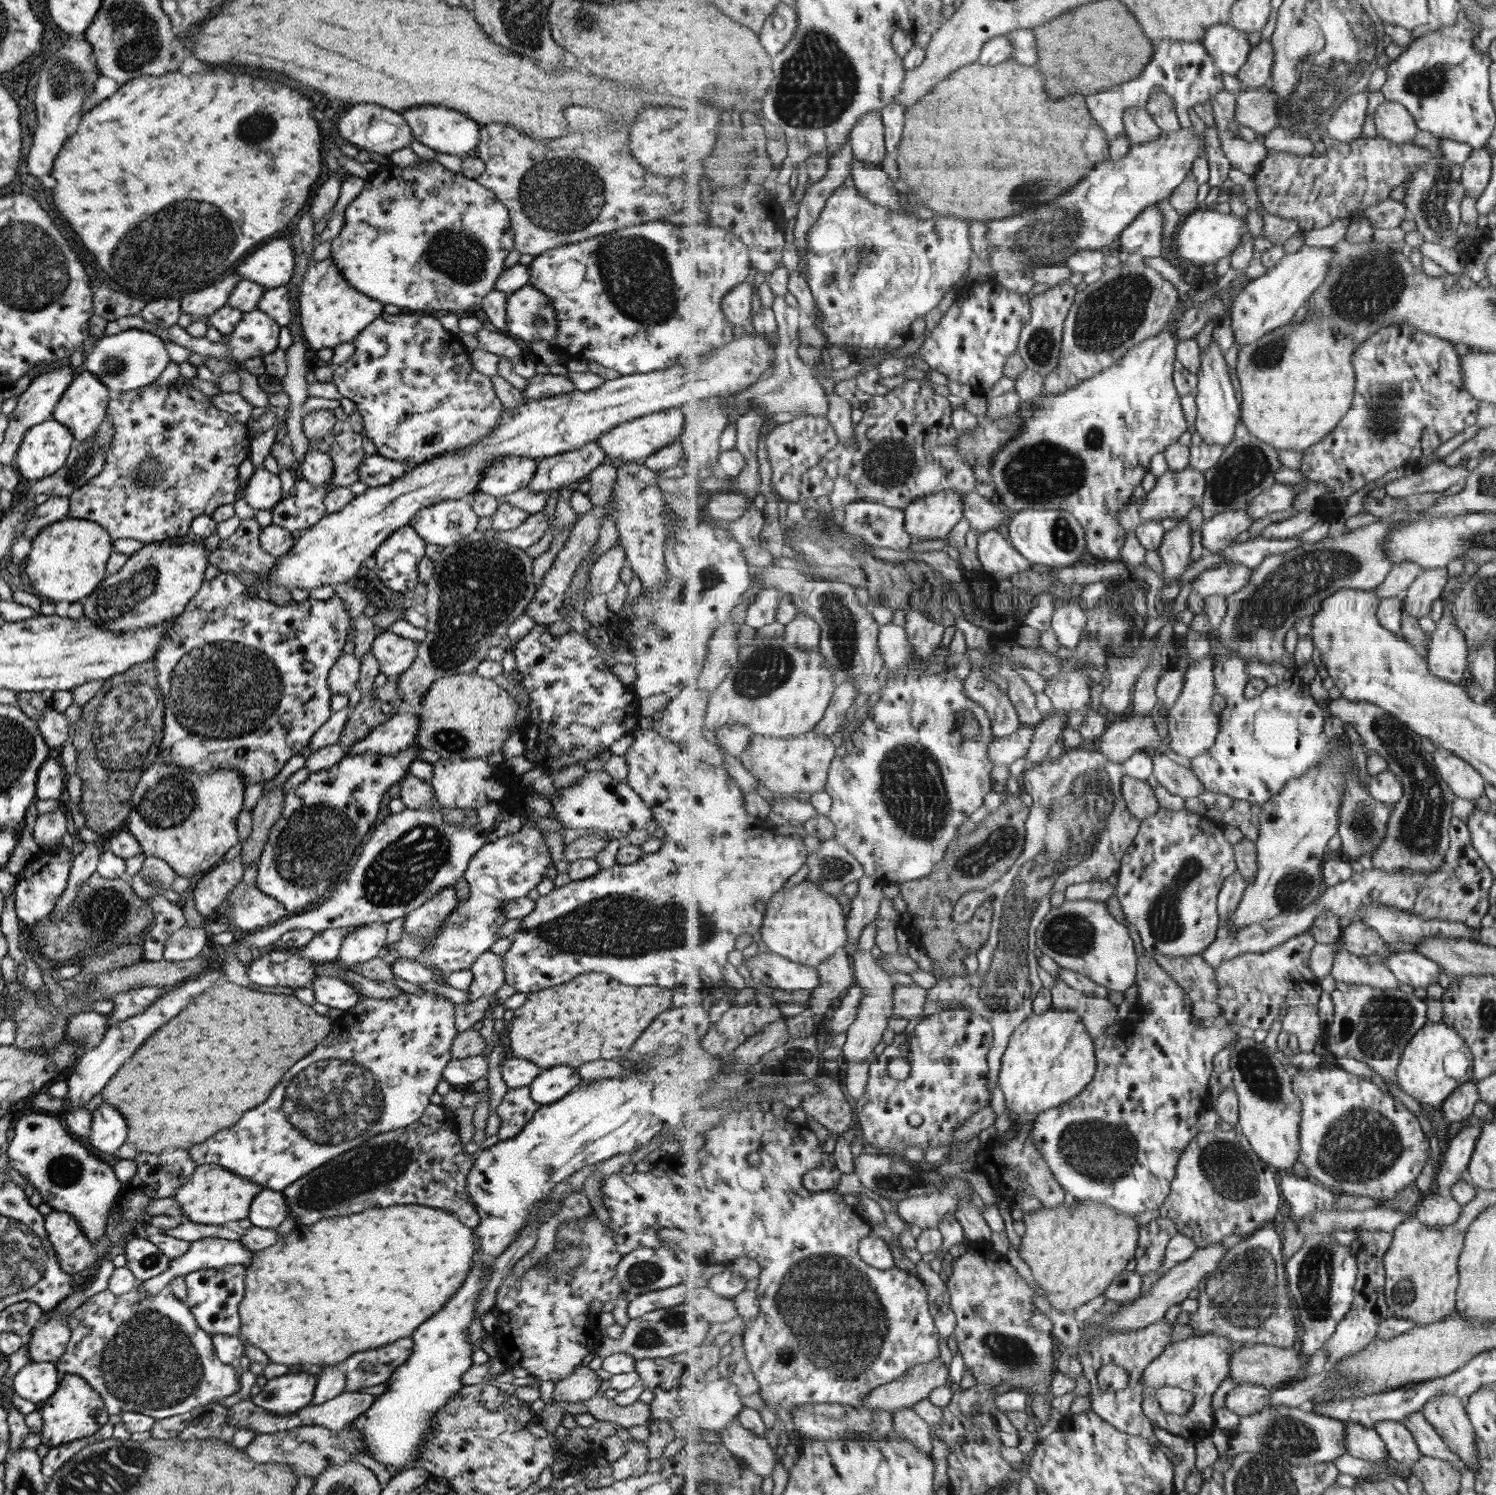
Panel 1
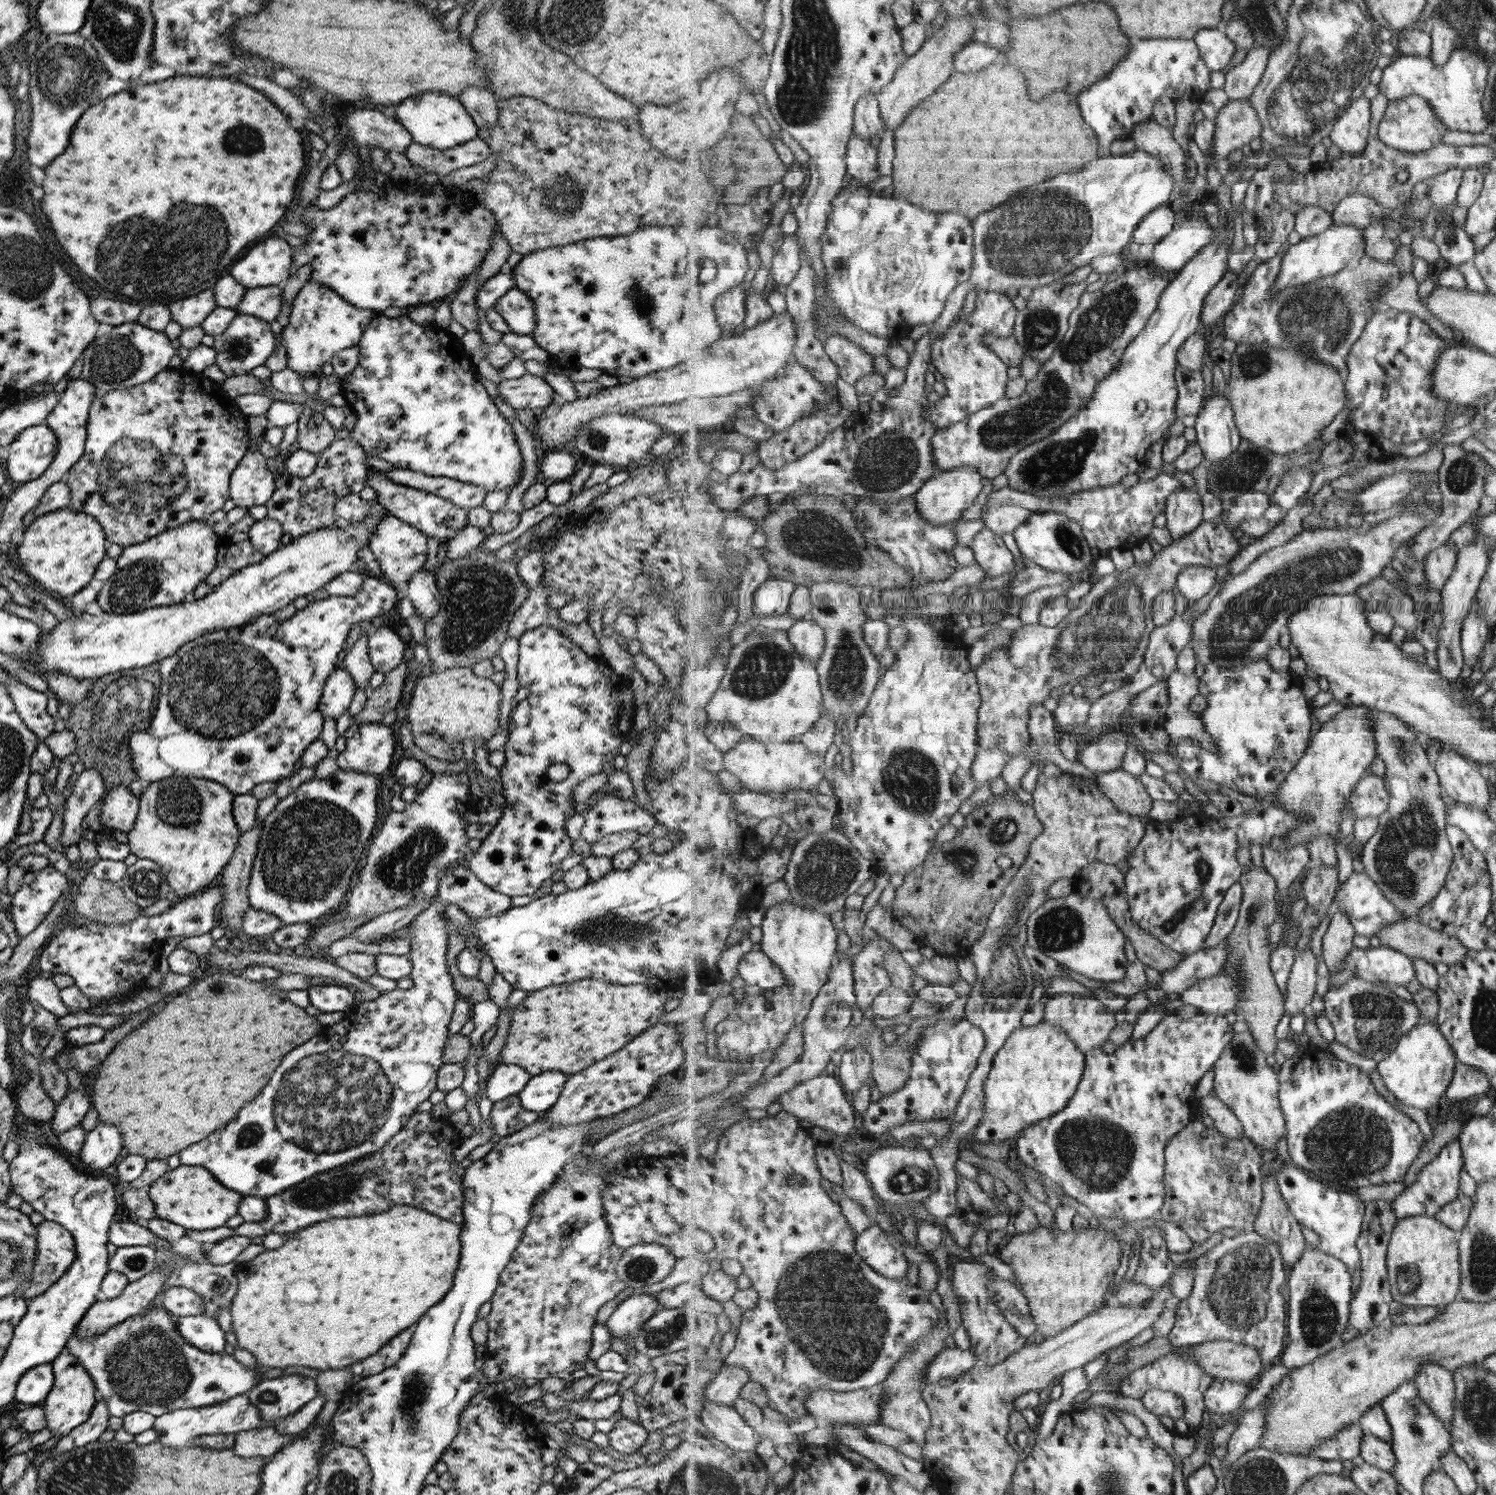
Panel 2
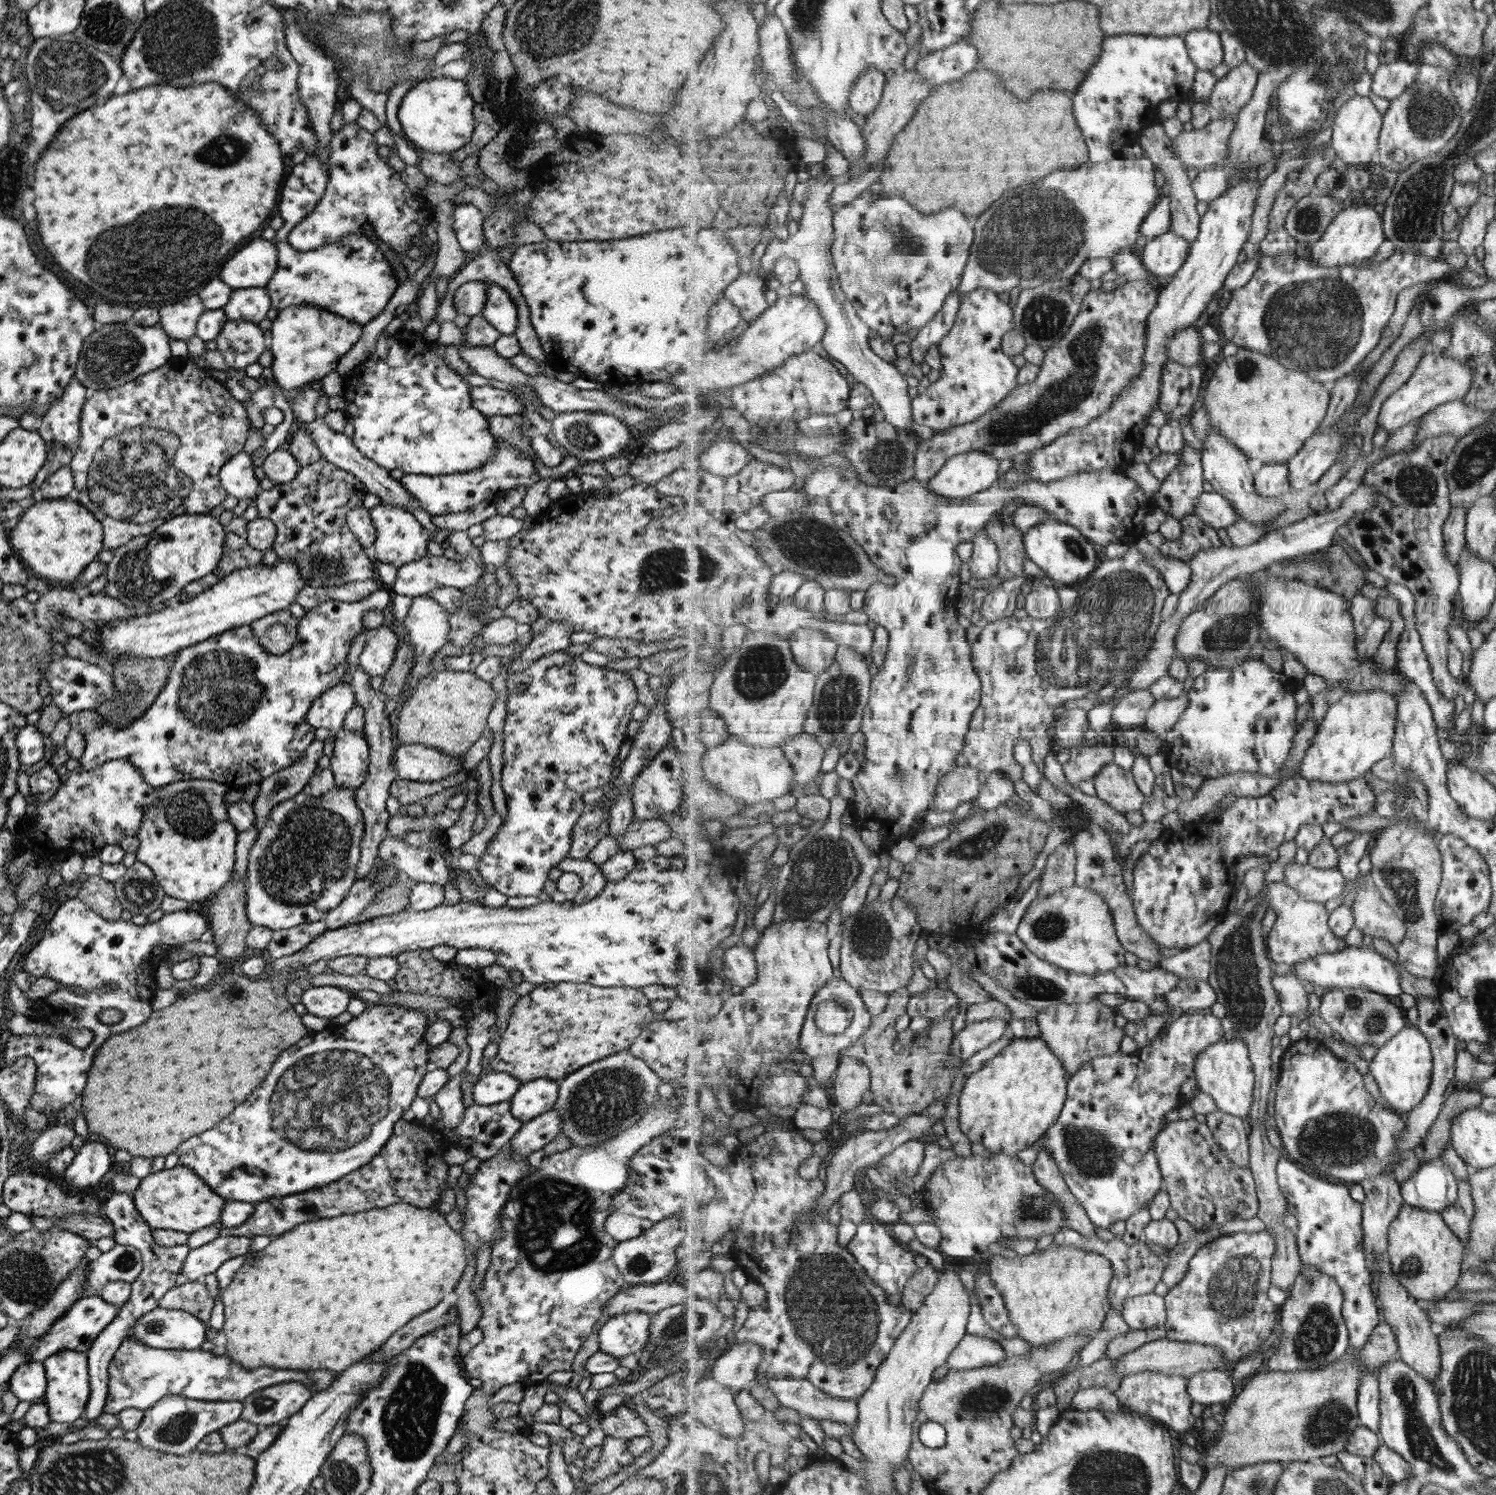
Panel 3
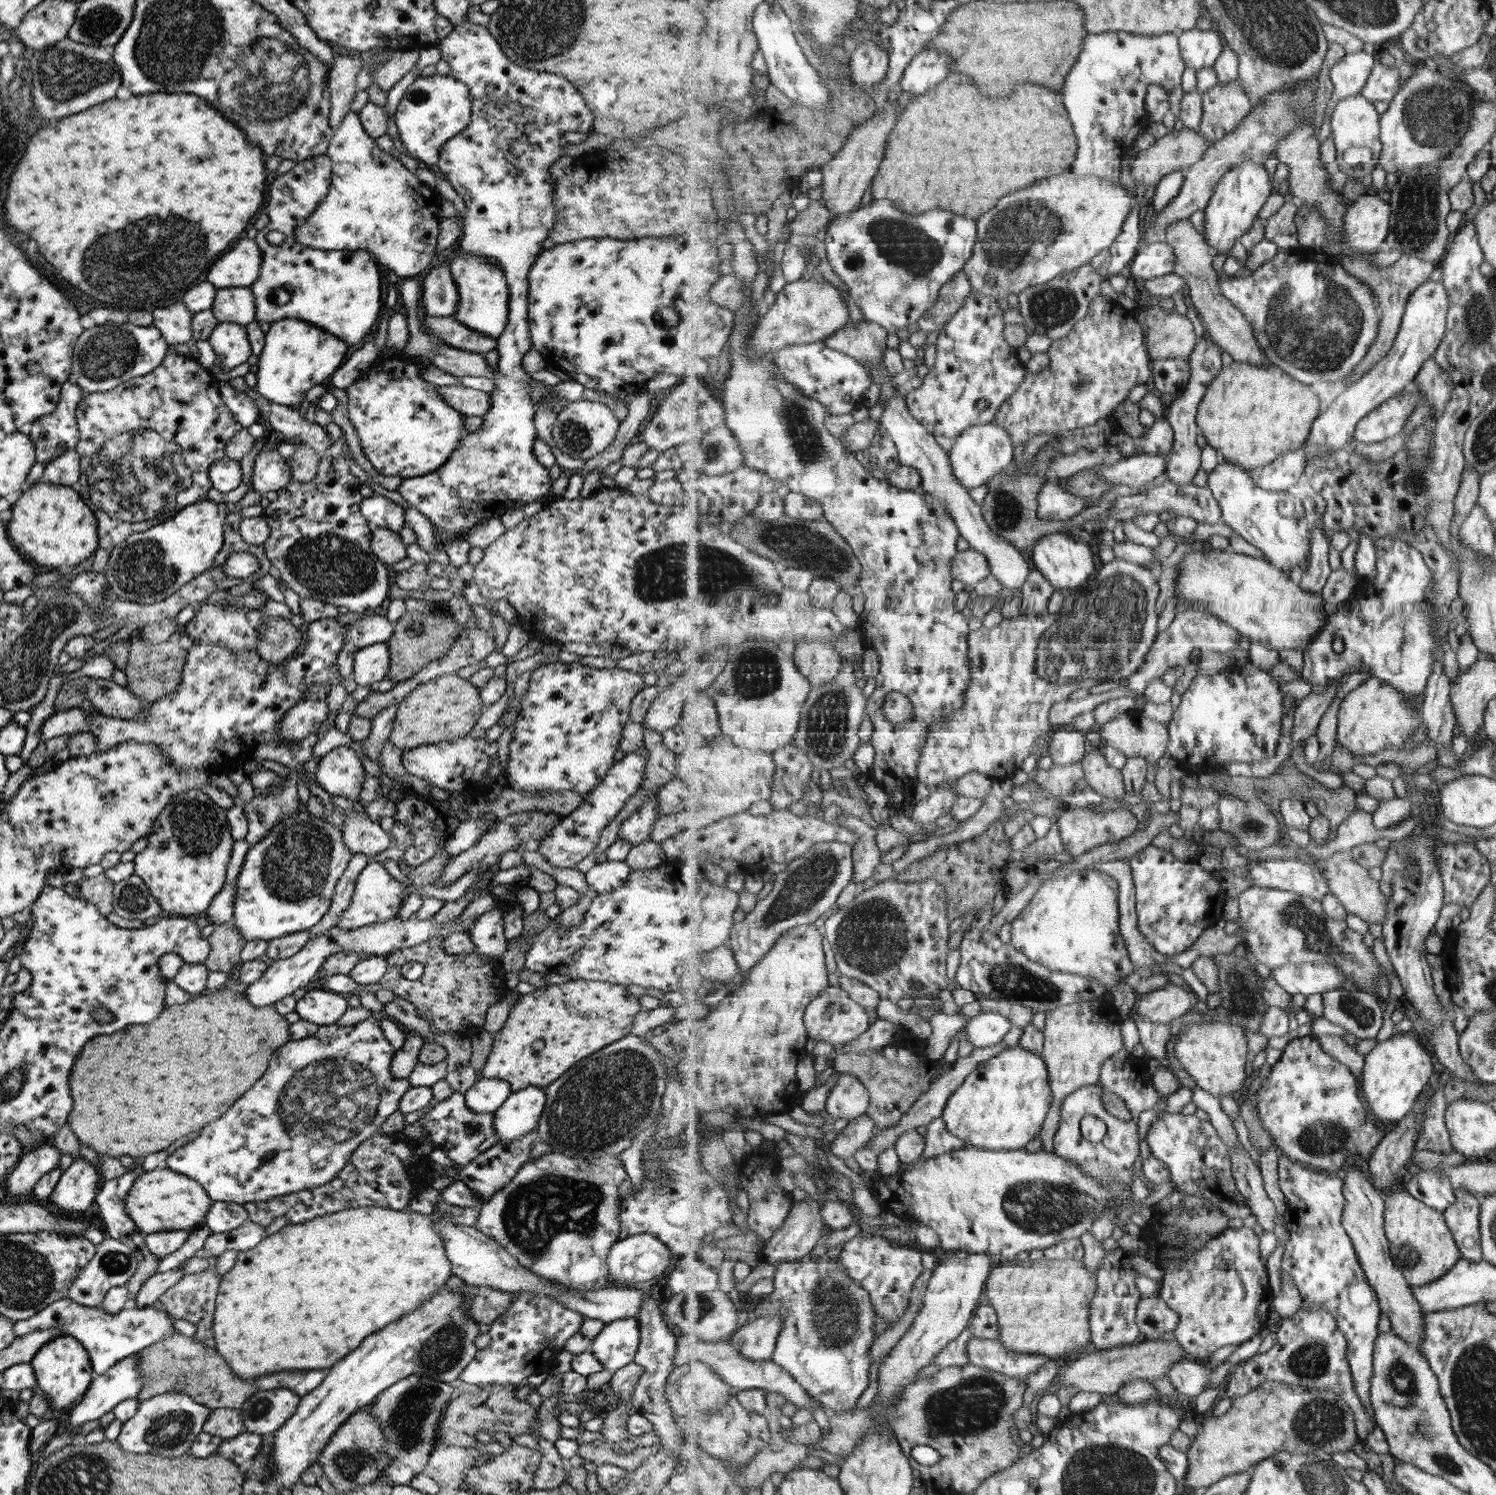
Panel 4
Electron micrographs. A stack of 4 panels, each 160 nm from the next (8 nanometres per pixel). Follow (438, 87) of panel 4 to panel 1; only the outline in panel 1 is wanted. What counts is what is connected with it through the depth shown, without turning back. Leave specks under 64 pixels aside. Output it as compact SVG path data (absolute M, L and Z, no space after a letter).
M419 106L400 113L412 132L412 138L431 148L435 153L453 154L462 158L475 149L478 143L480 124L466 117L463 113L441 106Z

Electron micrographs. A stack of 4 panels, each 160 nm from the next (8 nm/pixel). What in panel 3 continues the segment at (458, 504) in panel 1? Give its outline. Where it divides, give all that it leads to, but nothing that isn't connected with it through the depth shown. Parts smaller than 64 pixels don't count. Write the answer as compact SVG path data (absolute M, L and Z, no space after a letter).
M313 419L311 422L305 423L304 428L306 428L306 432L310 434L313 444L319 449L321 459L335 464L335 467L349 474L351 479L356 479L358 482L361 482L366 493L379 498L379 504L385 504L385 506L391 506L391 508L399 508L399 510L403 510L403 512L410 512L411 509L423 510L419 507L419 502L403 489L400 481L393 480L390 477L389 471L381 469L379 464L373 463L373 461L359 453L349 437L343 435L343 433L333 432L322 419Z

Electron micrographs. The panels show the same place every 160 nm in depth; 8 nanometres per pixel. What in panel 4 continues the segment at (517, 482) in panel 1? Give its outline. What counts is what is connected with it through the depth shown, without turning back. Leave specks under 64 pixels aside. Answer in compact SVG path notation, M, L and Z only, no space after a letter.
M395 349L395 353L393 353L391 357L385 358L380 357L379 353L379 355L373 360L376 362L376 365L371 367L371 362L370 366L368 366L368 368L363 371L359 378L353 381L353 384L350 384L346 389L344 389L347 397L346 409L348 419L351 421L351 424L353 425L353 428L355 429L355 432L359 438L361 452L369 461L369 464L371 464L373 469L379 473L380 477L398 476L401 478L401 480L403 480L417 476L424 476L429 472L433 472L433 470L437 470L437 468L440 468L441 464L447 462L447 460L449 460L449 454L453 454L453 450L457 448L457 444L459 444L461 440L465 440L464 437L461 438L461 424L466 416L460 412L457 412L456 410L453 410L450 406L447 406L442 401L442 398L440 398L440 396L438 396L438 392L436 392L438 385L429 384L418 377L421 367L416 366L416 364L414 364L412 361L413 359L415 359L415 357L407 354L403 350Z

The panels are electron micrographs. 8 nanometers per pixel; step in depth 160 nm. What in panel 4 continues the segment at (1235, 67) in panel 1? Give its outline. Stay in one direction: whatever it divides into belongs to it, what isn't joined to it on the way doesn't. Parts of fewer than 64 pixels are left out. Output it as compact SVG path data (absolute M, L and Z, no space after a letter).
M1216 29L1189 30L1181 33L1180 48L1186 66L1192 69L1213 67L1226 44Z

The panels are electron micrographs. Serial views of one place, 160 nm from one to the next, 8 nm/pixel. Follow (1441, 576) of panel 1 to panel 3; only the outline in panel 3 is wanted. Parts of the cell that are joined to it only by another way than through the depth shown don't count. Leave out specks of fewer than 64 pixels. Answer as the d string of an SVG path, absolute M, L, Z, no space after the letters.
M1465 506L1452 508L1452 514L1443 527L1443 534L1446 540L1446 549L1448 557L1453 564L1458 566L1460 572L1460 554L1468 544L1466 539L1468 510Z

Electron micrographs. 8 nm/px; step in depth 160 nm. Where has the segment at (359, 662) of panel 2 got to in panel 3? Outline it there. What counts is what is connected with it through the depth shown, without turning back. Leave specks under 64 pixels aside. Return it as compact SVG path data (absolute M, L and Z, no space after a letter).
M359 665L355 666L351 675L351 681L348 686L354 694L354 702L359 705L364 712L363 738L368 746L368 771L365 780L354 789L354 803L358 806L362 814L364 823L364 833L361 837L359 858L354 868L354 880L369 876L374 865L379 858L377 847L380 840L387 835L391 835L385 829L387 822L387 811L385 811L386 800L388 797L388 788L390 784L397 779L397 773L392 765L393 744L391 743L390 727L392 718L386 717L383 711L383 698L379 692L373 691L369 685L369 676L367 676Z

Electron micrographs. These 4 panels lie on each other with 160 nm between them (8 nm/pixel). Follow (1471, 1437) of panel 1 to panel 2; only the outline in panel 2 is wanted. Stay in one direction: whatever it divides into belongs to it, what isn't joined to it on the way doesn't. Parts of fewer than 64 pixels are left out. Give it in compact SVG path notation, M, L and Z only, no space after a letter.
M1426 1362L1420 1366L1415 1378L1423 1400L1433 1409L1435 1416L1439 1416L1449 1428L1453 1426L1453 1418L1455 1418L1454 1377L1454 1373L1448 1368L1437 1363Z

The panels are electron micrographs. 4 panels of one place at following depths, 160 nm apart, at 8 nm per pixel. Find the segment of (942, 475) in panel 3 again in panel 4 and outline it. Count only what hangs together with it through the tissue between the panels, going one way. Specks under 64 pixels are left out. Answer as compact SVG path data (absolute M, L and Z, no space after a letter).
M995 420L987 424L971 426L970 429L963 431L953 443L949 453L953 474L961 482L961 486L969 490L985 486L989 480L993 479L993 476L1003 472L1013 462L1015 445L1011 440L1010 432Z

